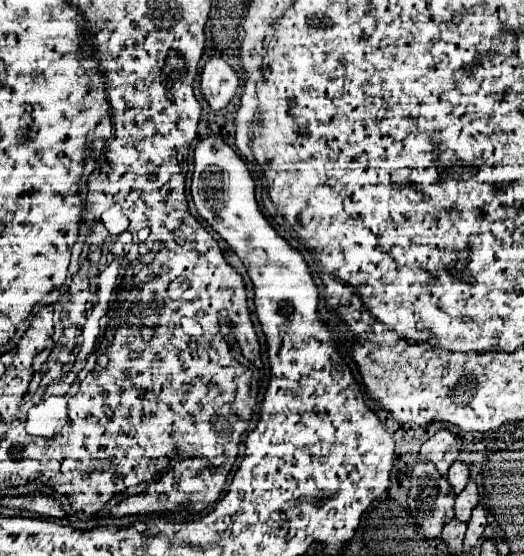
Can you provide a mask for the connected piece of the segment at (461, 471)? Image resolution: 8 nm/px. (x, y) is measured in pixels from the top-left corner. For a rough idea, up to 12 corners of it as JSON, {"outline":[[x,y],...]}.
{"outline":[[463,462],[449,468],[447,480],[455,494],[461,494],[469,480],[469,470]]}

